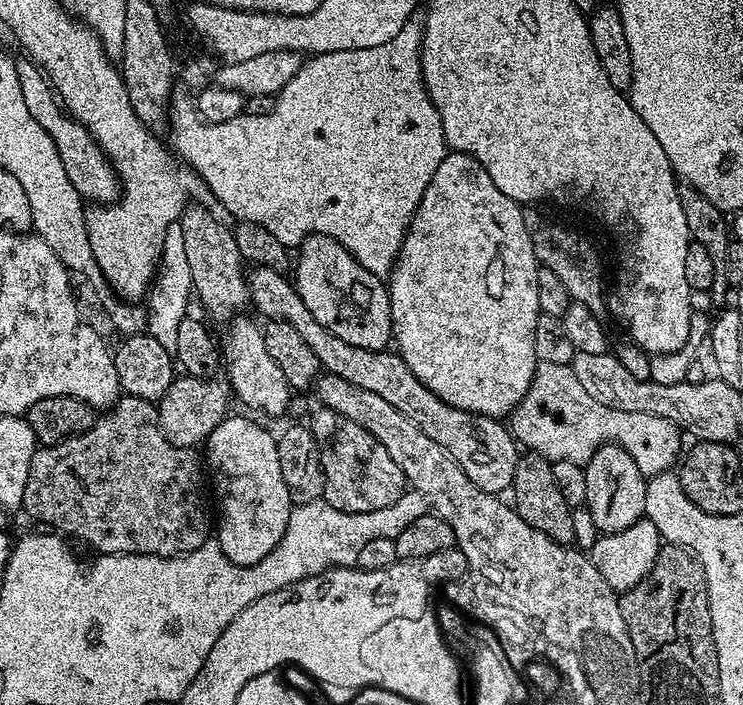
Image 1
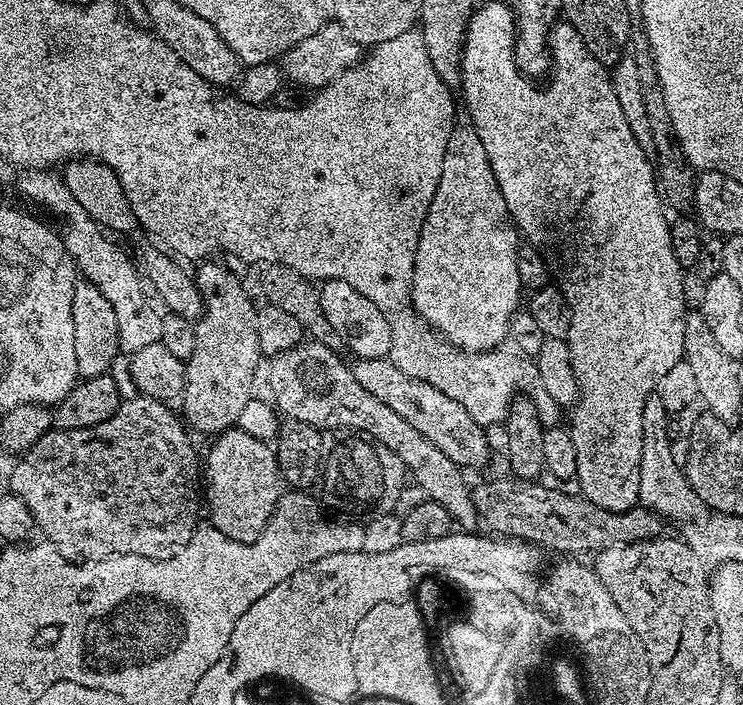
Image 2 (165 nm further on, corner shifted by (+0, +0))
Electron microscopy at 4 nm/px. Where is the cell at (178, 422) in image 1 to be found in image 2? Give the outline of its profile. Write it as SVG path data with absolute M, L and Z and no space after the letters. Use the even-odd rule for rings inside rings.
M204 262L199 265L200 268L196 274L194 272L194 281L197 290L200 292L200 296L203 300L203 312L199 316L199 319L195 321L194 327L196 329L196 345L194 346L194 354L190 354L190 358L184 366L184 390L182 393L182 401L184 400L184 412L182 411L182 420L189 429L192 428L196 432L212 432L211 434L219 434L227 432L229 428L233 427L237 423L239 416L242 414L242 410L245 409L246 404L254 397L254 391L252 387L256 384L256 367L259 366L260 360L262 361L262 353L260 350L260 339L258 338L258 326L256 325L256 309L257 305L252 304L250 297L244 293L244 288L240 285L240 280L231 272L228 268L223 268L220 264L208 264L212 262Z

